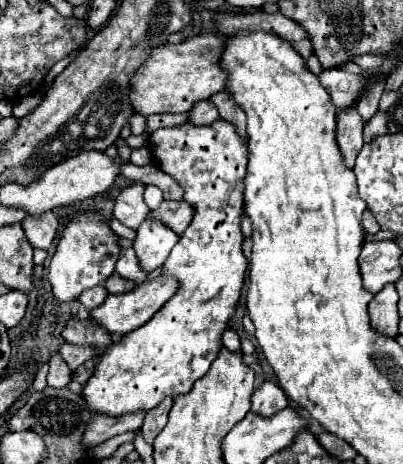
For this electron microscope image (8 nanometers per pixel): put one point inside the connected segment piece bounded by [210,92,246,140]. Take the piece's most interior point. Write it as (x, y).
(223, 101)

